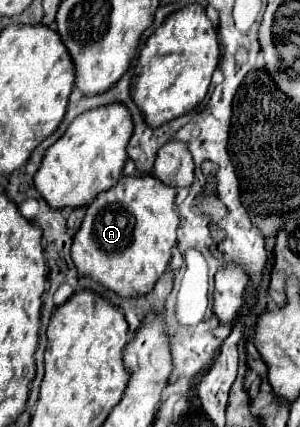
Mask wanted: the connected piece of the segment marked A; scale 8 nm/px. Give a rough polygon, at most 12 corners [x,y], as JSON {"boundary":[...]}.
{"boundary":[[122,176],[86,208],[78,274],[122,298],[164,274],[176,190]]}

